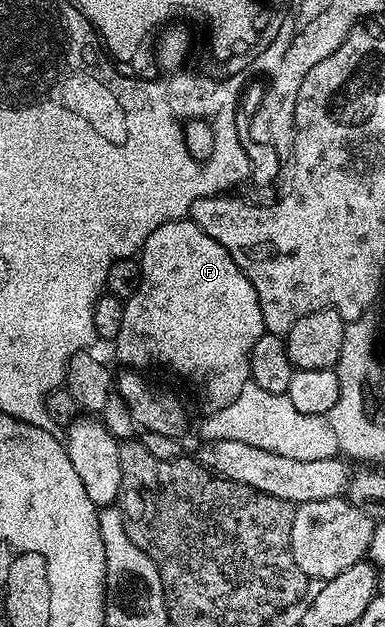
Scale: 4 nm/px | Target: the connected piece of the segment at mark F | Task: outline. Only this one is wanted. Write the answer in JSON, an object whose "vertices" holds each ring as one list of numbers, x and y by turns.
{"vertices":[[189,219,169,221,156,227,156,231,152,231,152,235,148,235,148,239,144,243,140,260,142,262,140,288,137,289,136,295,132,295,132,299,128,299,124,303,124,323,120,323,120,335,116,335,116,339,112,342,115,355,120,360,127,361,130,364,127,366,130,367,142,367,138,365,150,364,163,365,164,368,171,369,172,372,179,373,180,376,187,377,190,381,195,381,202,388,202,393,206,396,211,410,228,407,228,403,232,403,232,399,236,399,236,395,240,395,240,391,244,391,244,387,251,381,252,347,256,347,256,339,260,339,260,335,266,332,266,324,260,311,260,299,256,299,256,287,252,287,248,275,244,275,244,271,240,271,240,267,236,267,232,255,228,255,226,248,215,237,205,233,197,223]]}

